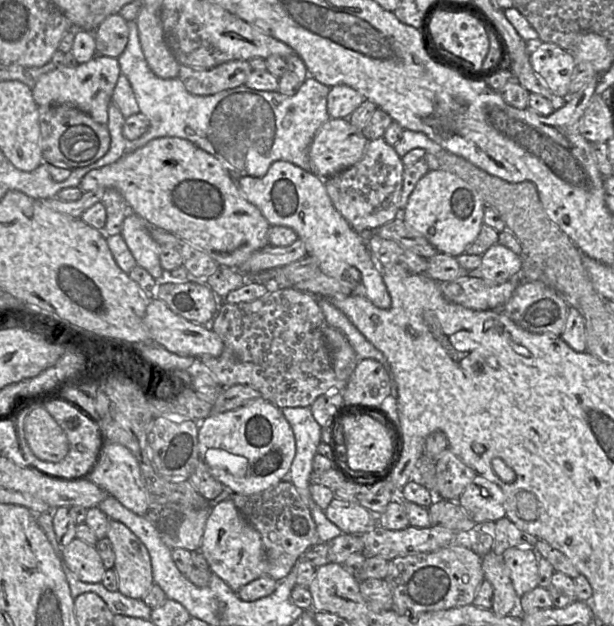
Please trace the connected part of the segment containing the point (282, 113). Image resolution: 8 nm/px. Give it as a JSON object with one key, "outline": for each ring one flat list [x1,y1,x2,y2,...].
{"outline":[[128,21,127,25,129,28,128,43,117,59,121,74,128,79,139,112,148,119,149,127,141,137,128,141,126,154,156,138,178,137,192,142,214,156,231,176,263,177,275,161,287,161,306,171,313,171,309,148,319,129,331,118,327,111,327,96,331,87,318,82,313,77,307,77,301,83,298,92,292,96,281,94,278,91,255,90,246,86,239,86,208,96,193,95,186,90,178,78,162,79,151,71,141,48,136,21]]}

